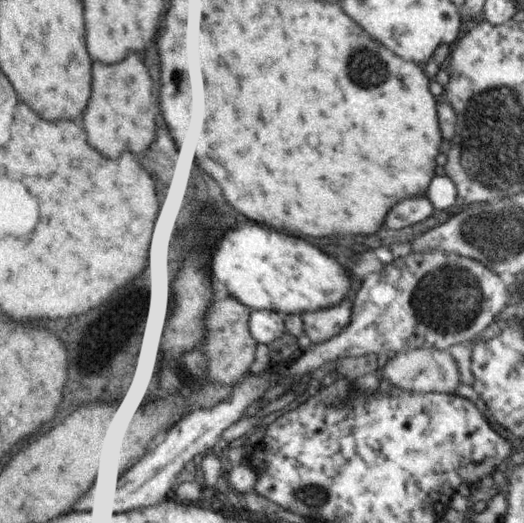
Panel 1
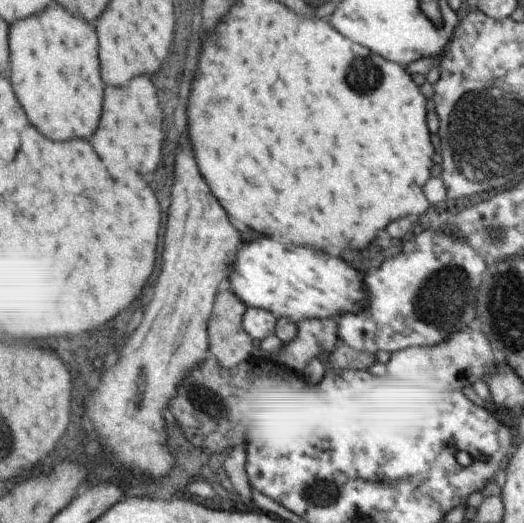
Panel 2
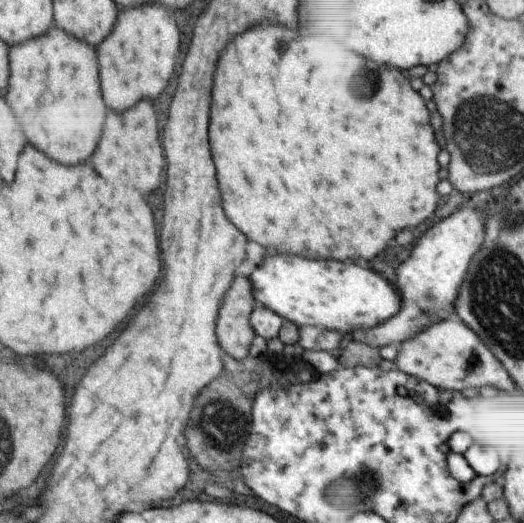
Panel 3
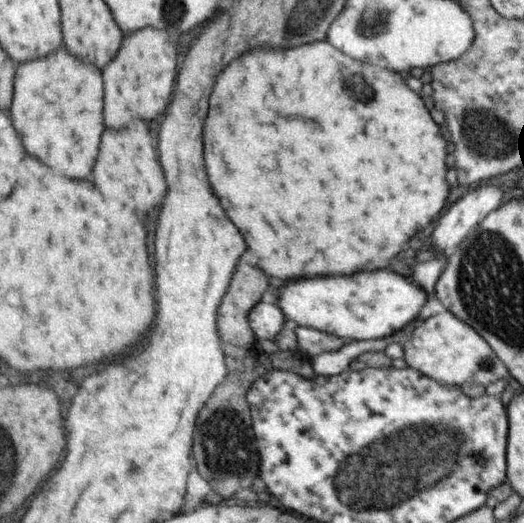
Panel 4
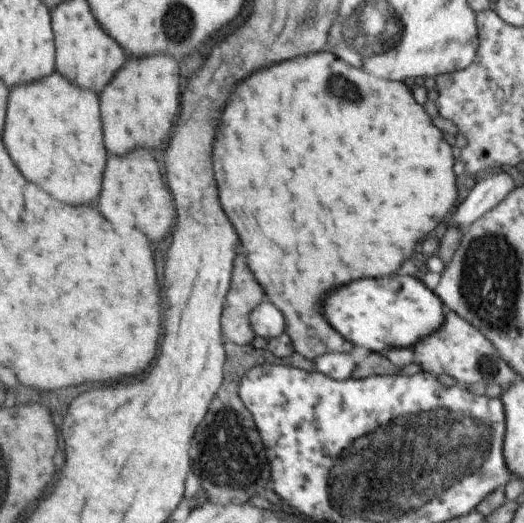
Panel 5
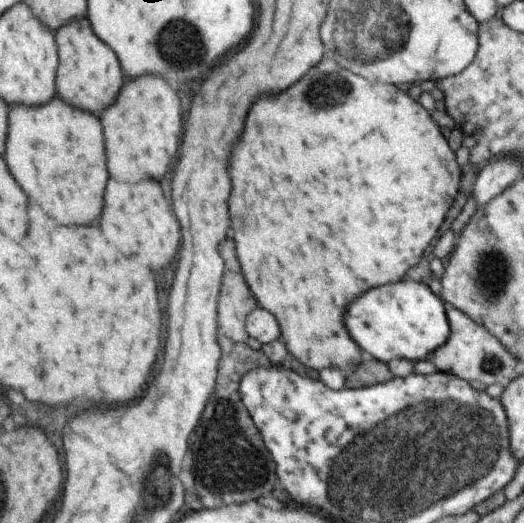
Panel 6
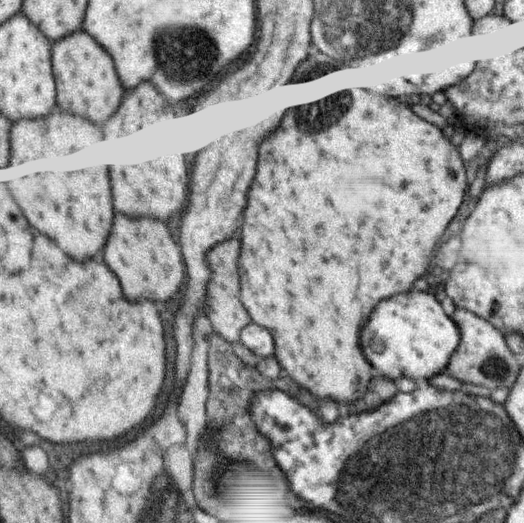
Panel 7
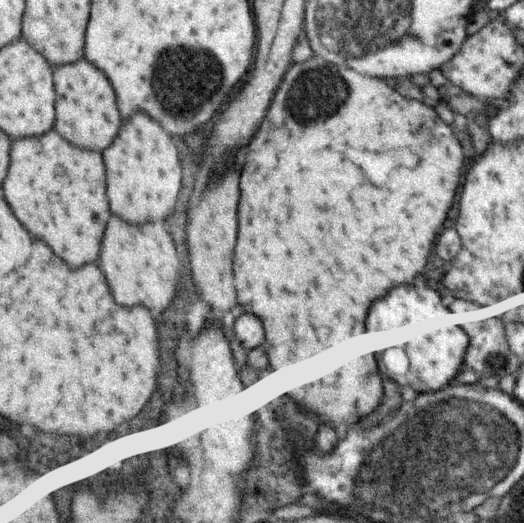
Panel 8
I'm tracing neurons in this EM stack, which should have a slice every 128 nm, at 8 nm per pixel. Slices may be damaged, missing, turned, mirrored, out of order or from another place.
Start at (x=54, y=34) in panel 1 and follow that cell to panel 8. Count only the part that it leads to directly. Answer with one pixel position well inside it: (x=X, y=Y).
(x=58, y=189)

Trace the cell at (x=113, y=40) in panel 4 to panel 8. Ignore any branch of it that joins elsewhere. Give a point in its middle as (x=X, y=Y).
(x=86, y=111)

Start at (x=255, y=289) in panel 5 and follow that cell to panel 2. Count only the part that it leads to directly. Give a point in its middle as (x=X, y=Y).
(x=230, y=345)

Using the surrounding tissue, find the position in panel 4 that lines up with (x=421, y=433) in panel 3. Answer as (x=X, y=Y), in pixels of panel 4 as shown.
(x=424, y=431)

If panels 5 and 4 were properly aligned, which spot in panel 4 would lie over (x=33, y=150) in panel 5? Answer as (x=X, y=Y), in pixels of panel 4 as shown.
(x=35, y=143)

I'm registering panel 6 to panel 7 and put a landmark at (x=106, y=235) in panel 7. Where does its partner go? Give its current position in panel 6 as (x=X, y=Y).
(x=103, y=224)

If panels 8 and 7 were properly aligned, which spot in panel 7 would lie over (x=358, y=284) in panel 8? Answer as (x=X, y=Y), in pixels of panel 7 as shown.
(x=364, y=303)

